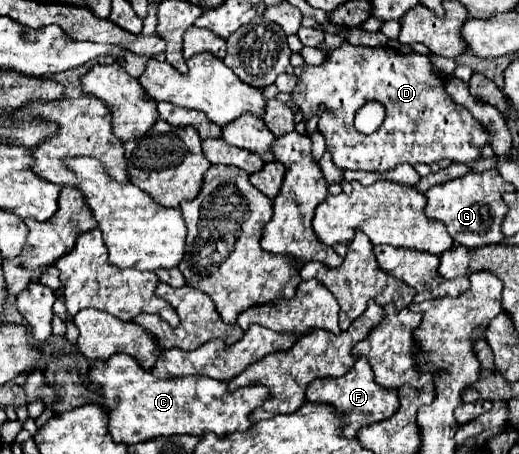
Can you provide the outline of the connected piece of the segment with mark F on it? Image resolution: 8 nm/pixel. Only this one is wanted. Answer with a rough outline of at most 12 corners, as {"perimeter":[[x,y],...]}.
{"perimeter":[[366,357],[336,379],[306,389],[312,403],[346,415],[346,437],[390,419],[396,389],[374,381]]}

